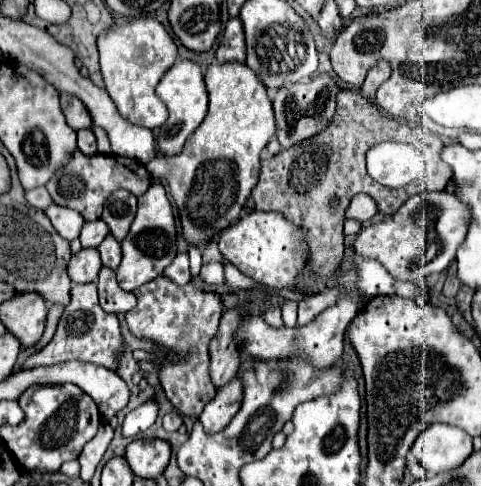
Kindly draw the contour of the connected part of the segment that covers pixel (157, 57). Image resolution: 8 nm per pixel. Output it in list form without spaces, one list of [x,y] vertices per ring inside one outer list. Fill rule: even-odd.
[[[115,18],[113,26],[99,34],[97,48],[105,88],[121,116],[149,130],[163,126],[167,108],[155,94],[155,86],[177,58],[177,46],[163,24],[155,18]]]

